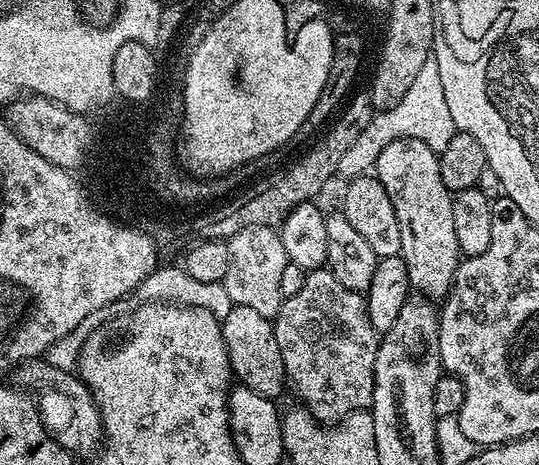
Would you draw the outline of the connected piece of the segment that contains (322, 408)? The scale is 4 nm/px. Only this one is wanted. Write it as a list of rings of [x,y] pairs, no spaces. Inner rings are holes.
[[[327,269],[318,271],[309,271],[306,274],[306,281],[302,284],[302,290],[294,293],[294,297],[285,299],[280,311],[274,320],[276,336],[278,337],[278,349],[282,349],[282,365],[284,366],[284,374],[290,380],[290,387],[296,390],[299,402],[309,413],[318,420],[319,423],[331,425],[340,422],[350,413],[362,411],[371,408],[372,398],[374,397],[374,361],[378,357],[378,349],[380,348],[381,336],[374,329],[374,325],[370,325],[370,317],[368,310],[364,304],[365,296],[361,292],[354,289],[346,289],[346,285],[342,285],[342,281],[338,281],[338,277],[334,277],[334,273]]]

